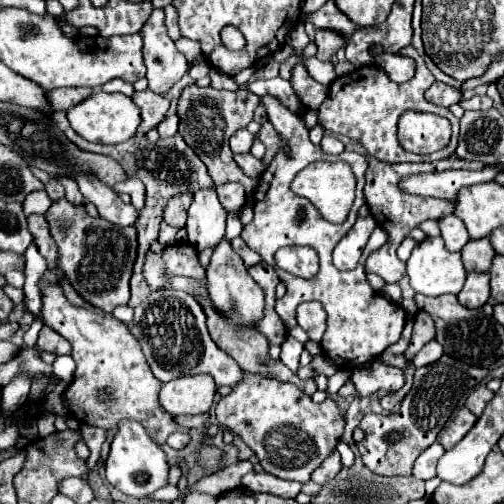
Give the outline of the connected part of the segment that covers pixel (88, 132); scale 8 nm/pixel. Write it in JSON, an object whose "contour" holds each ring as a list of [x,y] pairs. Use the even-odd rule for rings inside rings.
{"contour":[[[97,92],[93,96],[89,96],[87,100],[83,100],[81,104],[67,110],[67,118],[71,122],[71,128],[79,136],[83,136],[89,142],[101,142],[101,144],[121,144],[121,142],[129,140],[141,122],[139,108],[133,104],[133,100],[129,96],[123,96],[119,92],[115,92],[115,94]]]}

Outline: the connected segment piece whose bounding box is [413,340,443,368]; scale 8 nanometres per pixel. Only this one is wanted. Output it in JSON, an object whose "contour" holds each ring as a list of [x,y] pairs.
{"contour":[[[435,340],[427,342],[421,352],[413,358],[413,364],[419,368],[419,366],[425,366],[425,364],[431,364],[431,362],[437,362],[437,358],[443,356],[443,346],[437,344]]]}

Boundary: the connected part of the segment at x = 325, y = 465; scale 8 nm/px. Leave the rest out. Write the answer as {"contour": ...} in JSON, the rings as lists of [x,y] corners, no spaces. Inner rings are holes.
{"contour":[[[335,450],[335,452],[331,452],[329,458],[325,458],[325,460],[321,462],[321,466],[311,474],[311,480],[317,482],[317,484],[325,484],[325,482],[329,482],[339,470],[341,470],[341,456],[339,456],[339,452]]]}

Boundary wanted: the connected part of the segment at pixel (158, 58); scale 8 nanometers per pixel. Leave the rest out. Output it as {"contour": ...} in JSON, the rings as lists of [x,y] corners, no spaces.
{"contour":[[[153,10],[141,34],[145,40],[143,60],[147,66],[149,90],[165,96],[171,86],[189,70],[189,64],[185,56],[177,50],[175,42],[167,36],[163,10]]]}

